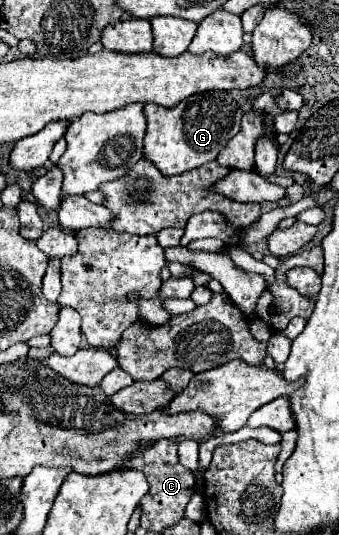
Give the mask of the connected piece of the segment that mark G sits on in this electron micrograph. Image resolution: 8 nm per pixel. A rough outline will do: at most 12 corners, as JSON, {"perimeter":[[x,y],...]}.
{"perimeter":[[243,91],[145,105],[143,153],[163,175],[213,161]]}

